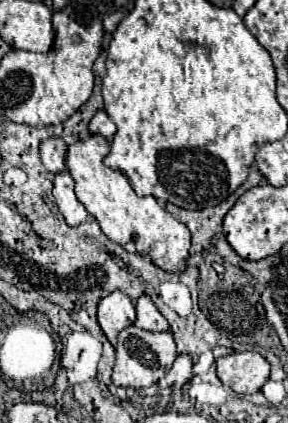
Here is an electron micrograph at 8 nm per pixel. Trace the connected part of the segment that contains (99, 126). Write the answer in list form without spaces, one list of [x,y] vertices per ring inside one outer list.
[[[101,110],[93,116],[93,120],[89,124],[89,134],[101,134],[103,138],[107,138],[107,142],[111,142],[115,132],[117,132],[117,128],[105,110]]]

